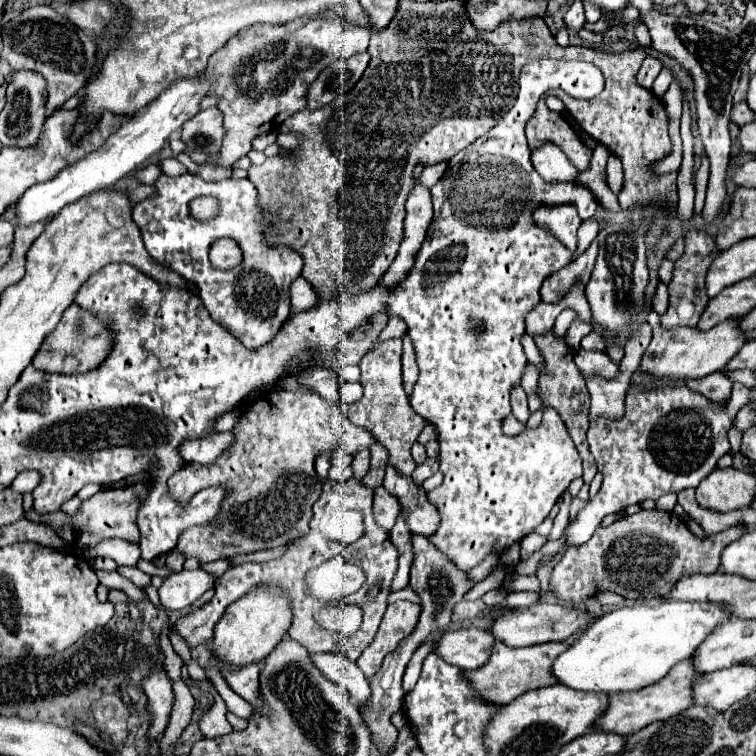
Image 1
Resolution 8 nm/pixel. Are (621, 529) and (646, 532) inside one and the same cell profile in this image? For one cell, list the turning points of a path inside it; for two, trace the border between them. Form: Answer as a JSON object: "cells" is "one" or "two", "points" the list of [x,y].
{"cells":"one","points":[[634,527]]}

